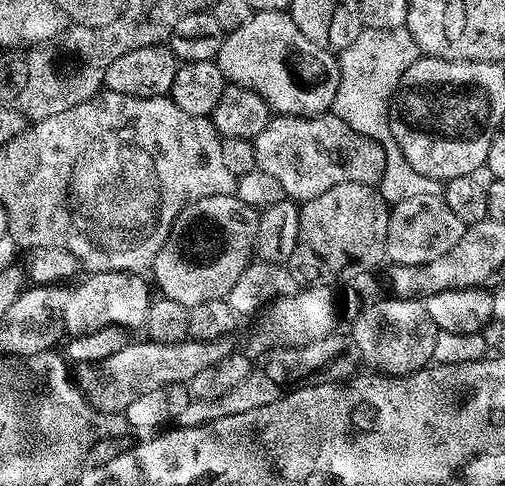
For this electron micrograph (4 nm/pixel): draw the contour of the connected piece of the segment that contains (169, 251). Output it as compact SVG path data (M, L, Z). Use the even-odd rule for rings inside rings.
M236 194L202 197L187 203L150 268L150 275L160 286L159 294L186 308L227 297L234 281L242 277L242 269L253 262L259 220L257 208L246 205Z

